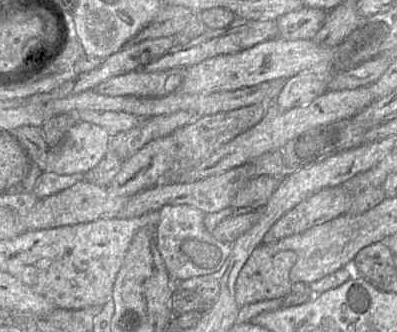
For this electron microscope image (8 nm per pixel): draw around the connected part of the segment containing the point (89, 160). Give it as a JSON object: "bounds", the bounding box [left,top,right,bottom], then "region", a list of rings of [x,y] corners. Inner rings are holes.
{"bounds":[44,122,109,176],"region":[[[78,122],[69,129],[57,147],[48,148],[44,171],[83,176],[103,159],[109,139],[104,128]]]}

